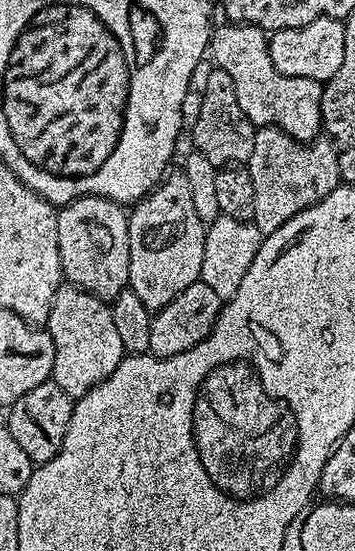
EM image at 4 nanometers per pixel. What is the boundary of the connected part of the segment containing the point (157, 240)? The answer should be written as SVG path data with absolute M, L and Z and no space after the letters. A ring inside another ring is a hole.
M183 170L165 174L150 194L128 211L130 225L130 277L128 287L138 293L142 305L153 313L160 311L182 289L200 282L206 224L194 209L193 196Z

